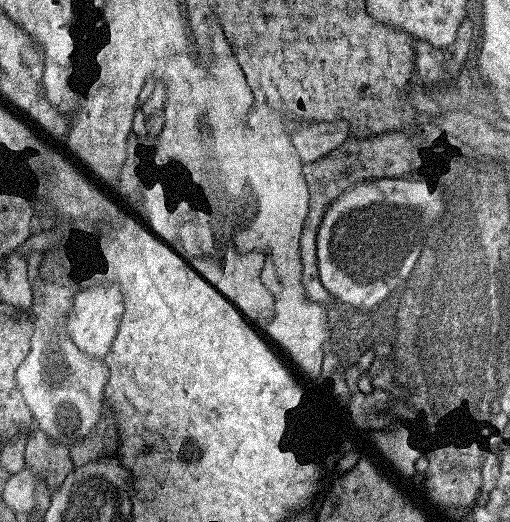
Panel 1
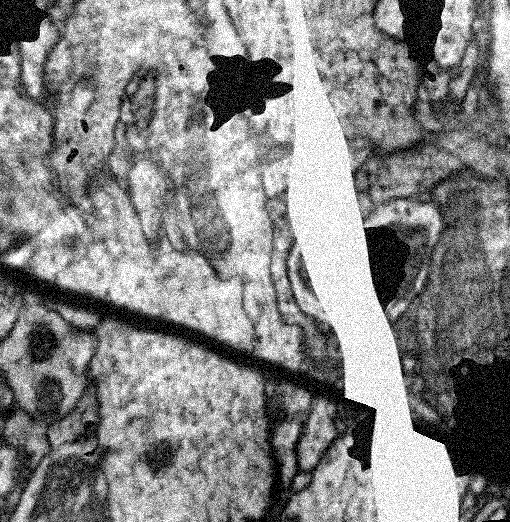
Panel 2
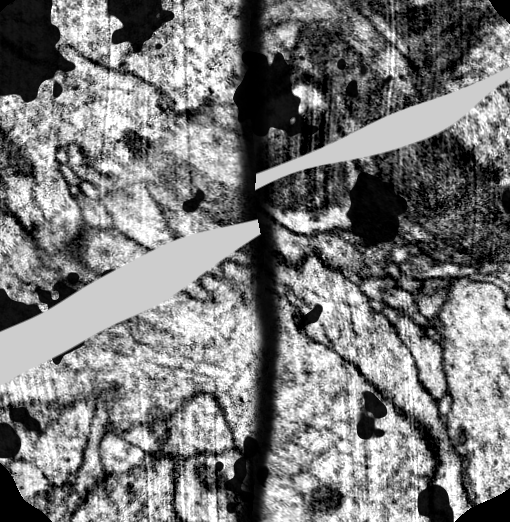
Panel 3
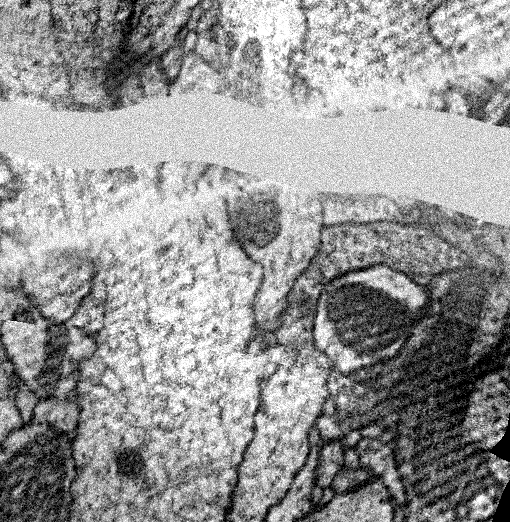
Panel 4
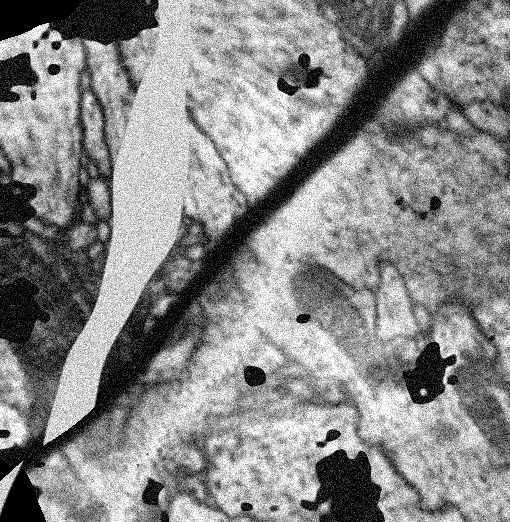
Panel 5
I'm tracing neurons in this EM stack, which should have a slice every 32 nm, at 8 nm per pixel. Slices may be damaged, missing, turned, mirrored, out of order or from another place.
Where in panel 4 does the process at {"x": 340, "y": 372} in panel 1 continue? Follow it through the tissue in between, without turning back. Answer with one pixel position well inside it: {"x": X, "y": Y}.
{"x": 331, "y": 462}

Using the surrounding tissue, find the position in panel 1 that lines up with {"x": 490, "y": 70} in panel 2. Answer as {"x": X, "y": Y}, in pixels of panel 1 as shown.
{"x": 483, "y": 51}

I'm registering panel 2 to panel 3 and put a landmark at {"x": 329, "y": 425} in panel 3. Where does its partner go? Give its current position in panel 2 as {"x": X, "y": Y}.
{"x": 213, "y": 401}

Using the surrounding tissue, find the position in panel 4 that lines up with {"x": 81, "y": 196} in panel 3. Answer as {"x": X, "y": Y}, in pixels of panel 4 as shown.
{"x": 181, "y": 41}

